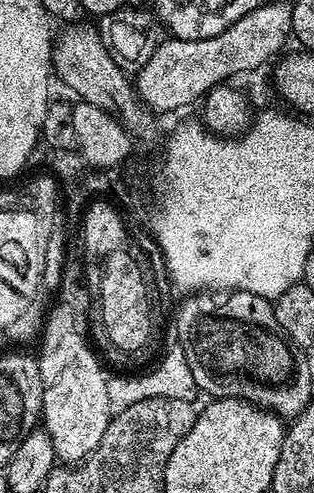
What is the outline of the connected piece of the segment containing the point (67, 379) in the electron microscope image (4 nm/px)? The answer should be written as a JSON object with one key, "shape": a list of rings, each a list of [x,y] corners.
{"shape":[[[60,300],[48,309],[44,318],[43,331],[40,333],[41,356],[37,365],[41,371],[43,382],[43,402],[41,414],[43,417],[43,429],[50,436],[54,444],[56,459],[62,464],[77,466],[84,461],[99,446],[103,434],[107,430],[111,419],[109,395],[107,394],[107,372],[101,369],[97,361],[98,353],[90,341],[89,316],[91,308],[85,304],[77,304],[77,300]]]}

